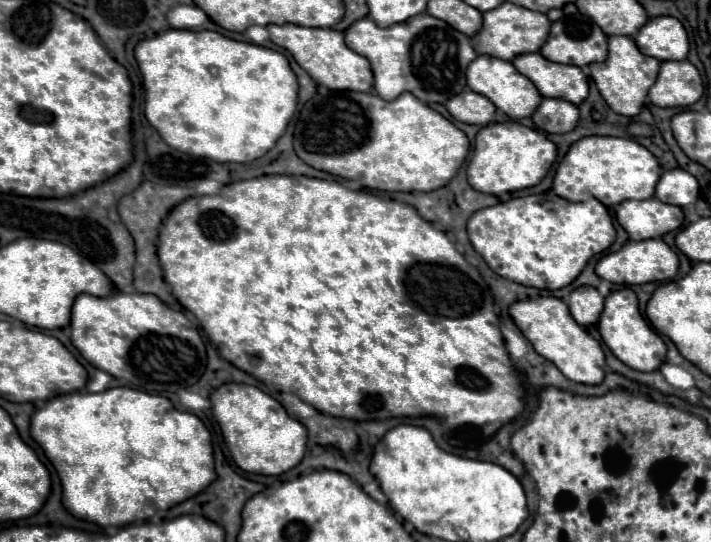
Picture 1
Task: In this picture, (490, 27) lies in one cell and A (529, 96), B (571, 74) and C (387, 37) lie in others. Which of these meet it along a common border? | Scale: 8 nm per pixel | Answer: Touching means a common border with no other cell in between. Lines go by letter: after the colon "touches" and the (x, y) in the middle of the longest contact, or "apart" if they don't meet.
A: touches (495, 57)
B: touches (525, 54)
C: touches (473, 46)

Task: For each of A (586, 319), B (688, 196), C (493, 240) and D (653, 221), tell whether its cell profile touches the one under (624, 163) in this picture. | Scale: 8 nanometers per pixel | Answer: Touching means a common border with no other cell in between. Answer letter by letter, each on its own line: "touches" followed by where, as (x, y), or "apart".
A: apart
B: touches (656, 183)
C: touches (579, 201)
D: touches (634, 199)

